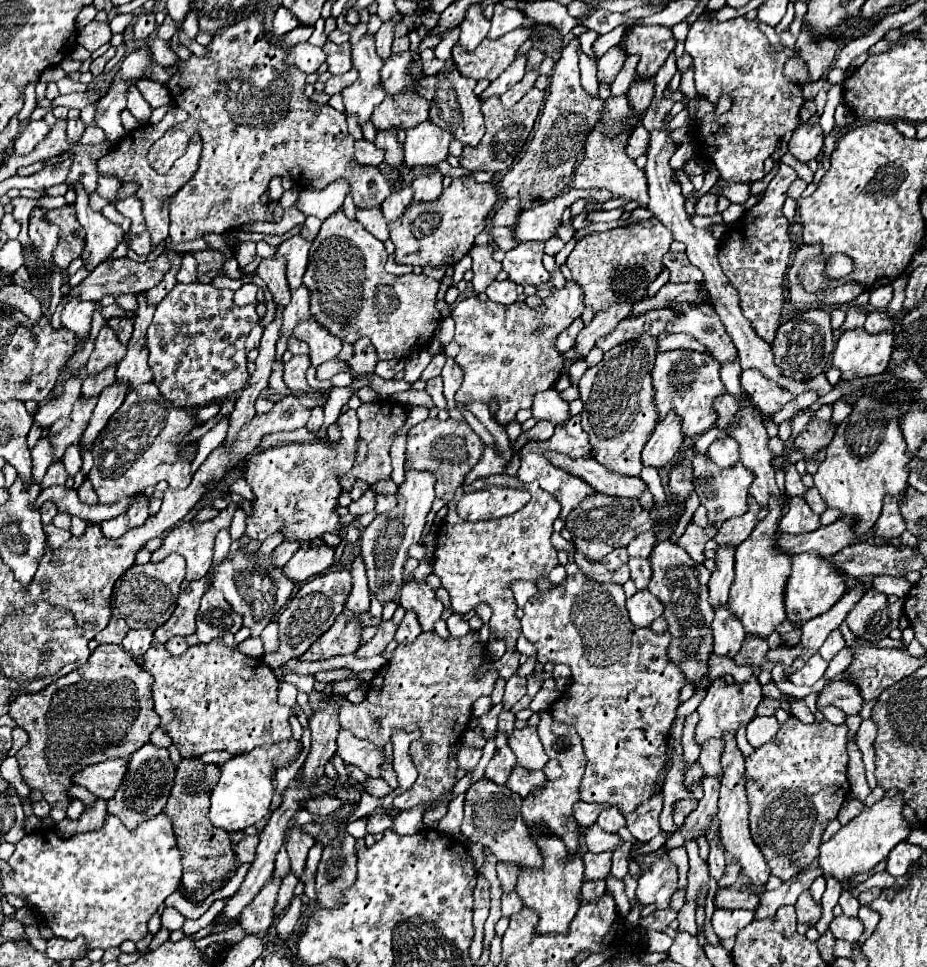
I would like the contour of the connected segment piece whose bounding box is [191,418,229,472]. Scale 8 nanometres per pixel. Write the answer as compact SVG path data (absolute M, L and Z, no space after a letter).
M223 418L215 428L211 428L211 430L197 442L197 456L195 456L193 462L191 462L191 470L193 470L193 472L197 472L197 468L199 468L201 462L207 458L209 452L213 452L217 446L223 444L225 434L227 434L227 426L229 426L229 420Z

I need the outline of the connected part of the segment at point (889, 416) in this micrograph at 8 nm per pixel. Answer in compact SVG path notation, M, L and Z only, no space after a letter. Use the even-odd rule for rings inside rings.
M865 394L853 404L853 412L837 426L831 444L825 448L825 460L813 474L815 488L827 508L853 518L853 532L867 534L877 522L885 496L899 496L907 488L907 444L897 428L899 412L885 410L881 400Z

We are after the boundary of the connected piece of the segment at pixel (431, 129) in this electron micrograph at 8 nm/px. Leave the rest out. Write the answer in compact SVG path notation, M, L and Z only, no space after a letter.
M425 120L415 128L407 130L405 148L405 164L407 166L437 166L447 160L451 134L433 122Z

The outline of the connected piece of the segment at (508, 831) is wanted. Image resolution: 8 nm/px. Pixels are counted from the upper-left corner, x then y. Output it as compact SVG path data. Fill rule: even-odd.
M485 778L471 784L465 798L465 818L461 824L461 832L471 842L481 842L483 846L487 846L499 862L511 862L519 868L531 870L543 868L543 856L531 836L531 830L521 818L521 796L511 792L507 786L497 786Z

